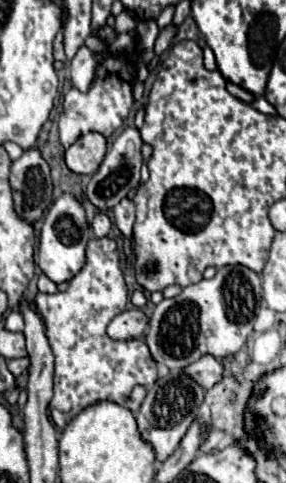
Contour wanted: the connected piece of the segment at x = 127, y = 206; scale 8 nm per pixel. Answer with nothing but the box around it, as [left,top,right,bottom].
[113,199,135,237]

